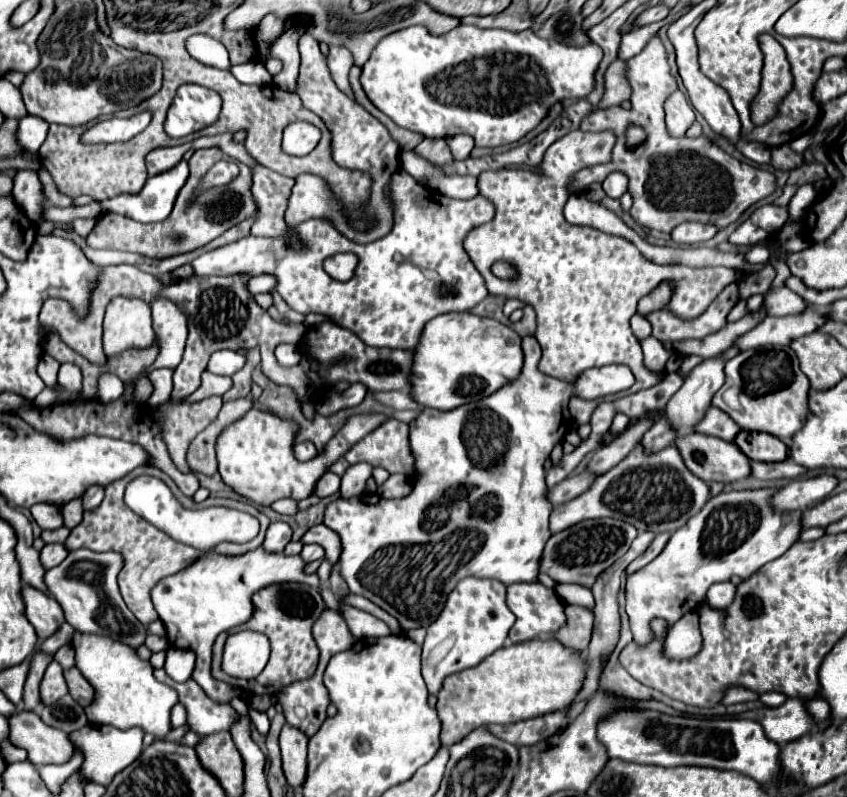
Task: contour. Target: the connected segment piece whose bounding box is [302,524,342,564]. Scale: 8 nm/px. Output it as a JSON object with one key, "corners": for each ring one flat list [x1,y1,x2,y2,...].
{"corners":[[318,524,318,526,312,526,304,536,302,536,302,544,308,544,308,542,314,542,314,544,320,544,326,552,326,560,330,564,336,564,340,560,340,554,342,554,342,544,338,540,338,534,330,528,326,528,324,524]]}

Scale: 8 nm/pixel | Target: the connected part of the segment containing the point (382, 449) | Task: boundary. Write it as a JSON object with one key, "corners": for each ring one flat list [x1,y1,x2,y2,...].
{"corners":[[386,420,380,428,376,428,370,436,364,436,358,444,354,444,344,458,350,464,366,462,370,466,380,466,390,474,400,472,406,476,418,474,414,456,410,452,410,426,400,420]]}

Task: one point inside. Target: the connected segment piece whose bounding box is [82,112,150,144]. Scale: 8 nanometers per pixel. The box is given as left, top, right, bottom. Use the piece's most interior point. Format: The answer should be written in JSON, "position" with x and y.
{"position":[114,130]}

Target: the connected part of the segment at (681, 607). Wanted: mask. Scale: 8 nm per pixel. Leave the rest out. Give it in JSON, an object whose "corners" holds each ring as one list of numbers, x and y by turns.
{"corners":[[776,490,720,492,710,498,686,526,672,534,666,548,648,566,628,576,626,614,638,646,646,646,654,640,650,628,652,618,664,618,670,630,686,612,700,606,712,584,726,582,730,576,750,578,798,540,798,512,794,512,794,516,774,516,774,512,766,508,766,496,770,496,770,492]]}

